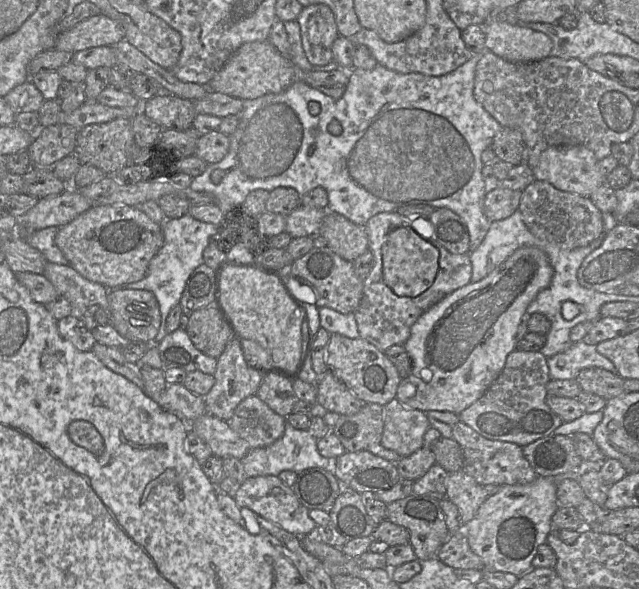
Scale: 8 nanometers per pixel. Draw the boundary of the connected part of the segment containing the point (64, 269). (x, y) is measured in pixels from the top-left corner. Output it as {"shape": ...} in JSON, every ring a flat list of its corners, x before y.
{"shape":[[47,262,42,274,54,286,59,296,67,299,71,305,71,315,82,321,85,327,92,333,93,316,98,309,108,310,108,289,103,285,87,280,82,277,70,265,59,265,52,262]]}

